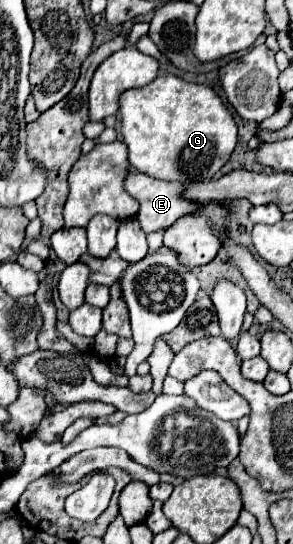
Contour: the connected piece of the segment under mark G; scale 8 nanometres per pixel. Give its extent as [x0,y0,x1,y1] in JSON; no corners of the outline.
[120,74,236,184]

